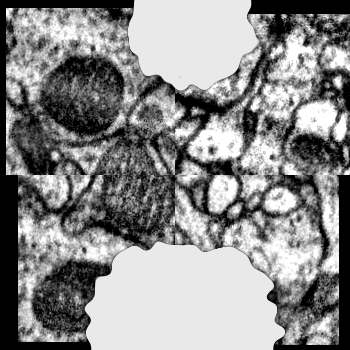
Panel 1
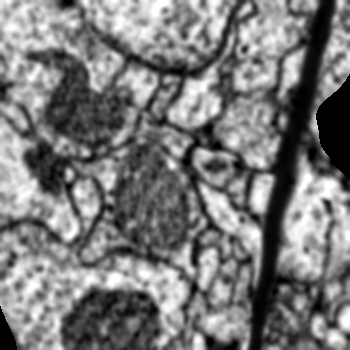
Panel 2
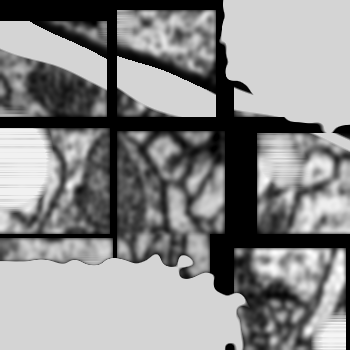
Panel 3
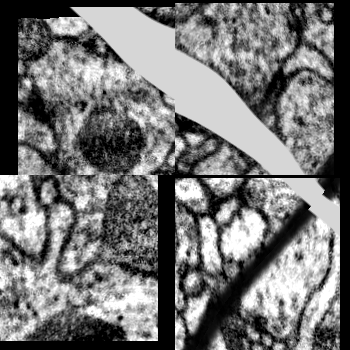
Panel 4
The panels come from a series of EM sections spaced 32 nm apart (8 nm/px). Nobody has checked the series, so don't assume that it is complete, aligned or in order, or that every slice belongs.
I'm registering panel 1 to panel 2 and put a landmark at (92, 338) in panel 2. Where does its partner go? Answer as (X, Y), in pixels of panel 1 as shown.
(61, 306)

